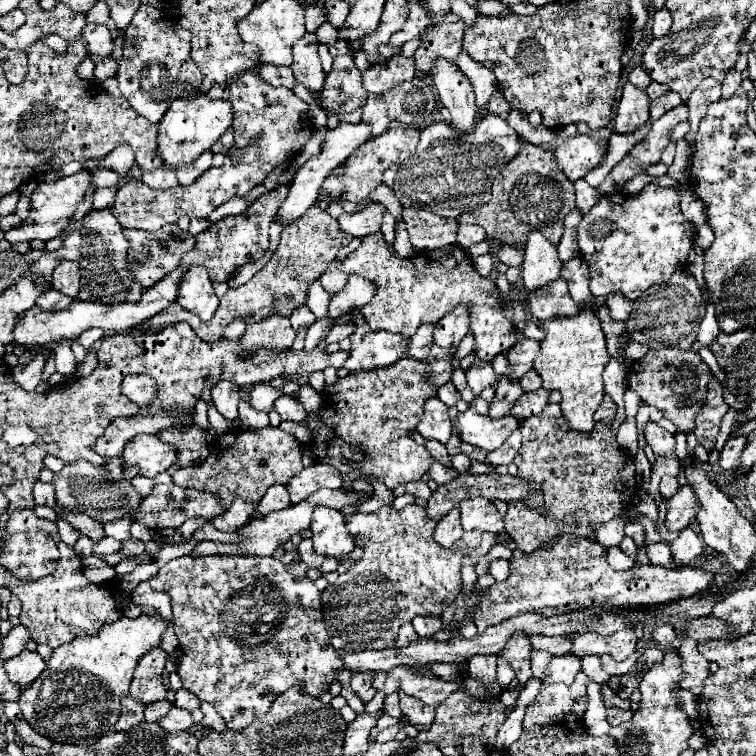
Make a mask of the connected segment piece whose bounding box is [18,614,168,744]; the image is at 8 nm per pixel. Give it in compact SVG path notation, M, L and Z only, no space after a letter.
M140 614L138 618L126 618L112 624L104 624L104 628L96 636L78 636L76 640L56 648L52 656L46 660L44 672L38 676L38 680L32 684L32 688L24 688L22 696L18 700L24 718L28 724L40 732L48 740L56 740L60 744L94 744L104 736L108 730L114 730L114 724L120 716L120 700L128 694L130 682L134 676L134 670L138 666L138 660L148 654L152 648L160 646L162 636L166 632L168 622L156 614Z

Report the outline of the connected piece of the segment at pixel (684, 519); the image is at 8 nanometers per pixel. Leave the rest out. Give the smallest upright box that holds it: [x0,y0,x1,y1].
[666,486,696,532]

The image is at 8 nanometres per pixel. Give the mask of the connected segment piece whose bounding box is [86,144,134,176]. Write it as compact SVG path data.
M120 144L116 146L102 162L86 162L90 166L90 170L94 168L110 168L114 172L118 172L120 176L128 176L132 164L134 164L134 150L128 144Z

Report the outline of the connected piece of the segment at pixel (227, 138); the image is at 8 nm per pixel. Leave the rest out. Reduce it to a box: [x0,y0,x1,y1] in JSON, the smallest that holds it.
[210,130,234,154]

